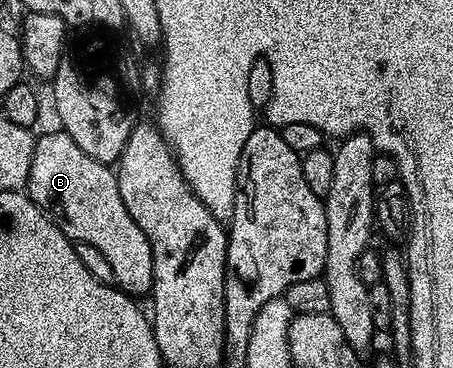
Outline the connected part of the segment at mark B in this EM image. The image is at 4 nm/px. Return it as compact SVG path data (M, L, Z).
M66 132L54 135L42 135L36 138L34 155L30 159L30 175L26 192L32 198L39 209L43 209L49 217L55 221L69 239L74 243L90 243L90 247L98 247L110 267L116 272L115 284L129 295L136 293L151 294L152 272L152 248L138 223L130 219L130 211L126 211L126 203L122 203L122 195L118 191L118 179L112 165L98 163L98 159L90 159L74 139Z

